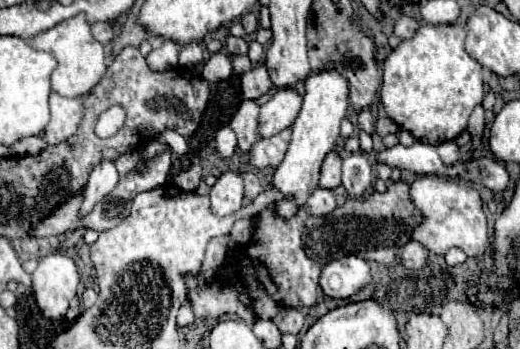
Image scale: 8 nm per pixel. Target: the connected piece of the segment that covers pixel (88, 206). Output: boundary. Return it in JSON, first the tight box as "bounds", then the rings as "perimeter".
{"bounds":[78,161,118,217],"perimeter":[[[102,161],[100,165],[96,165],[94,171],[90,173],[90,181],[84,187],[84,201],[78,211],[78,217],[86,217],[94,209],[94,205],[116,187],[116,183],[118,183],[118,171],[114,163]]]}

